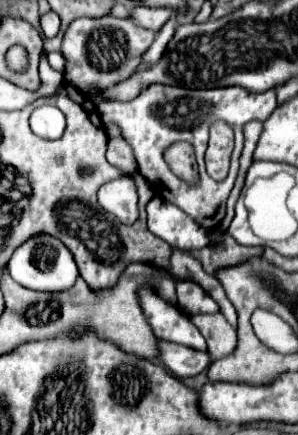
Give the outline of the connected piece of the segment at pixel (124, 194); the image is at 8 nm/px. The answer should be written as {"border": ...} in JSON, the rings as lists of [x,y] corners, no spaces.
{"border":[[[132,173],[108,181],[98,191],[98,203],[122,223],[130,225],[138,219],[138,193]]]}

